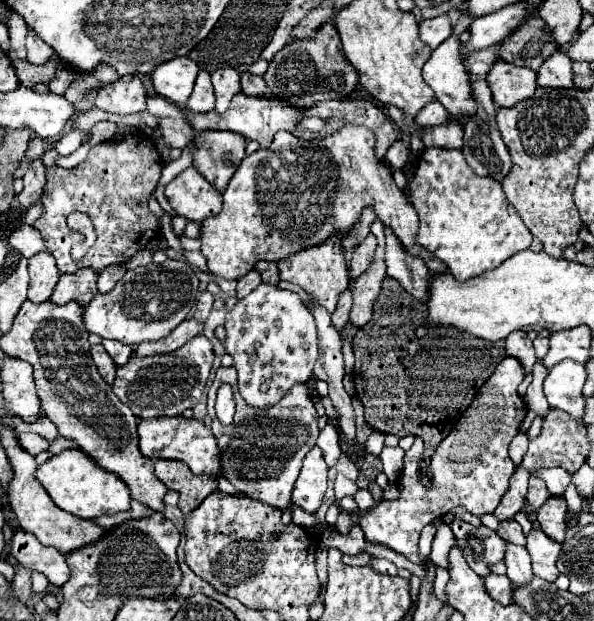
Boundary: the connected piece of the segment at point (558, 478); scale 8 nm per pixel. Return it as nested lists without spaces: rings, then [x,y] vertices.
[[[549,468],[549,470],[539,470],[539,472],[533,472],[537,476],[541,476],[545,480],[545,484],[549,486],[549,492],[553,496],[563,496],[565,488],[569,486],[571,482],[571,476],[563,470],[563,468]]]

